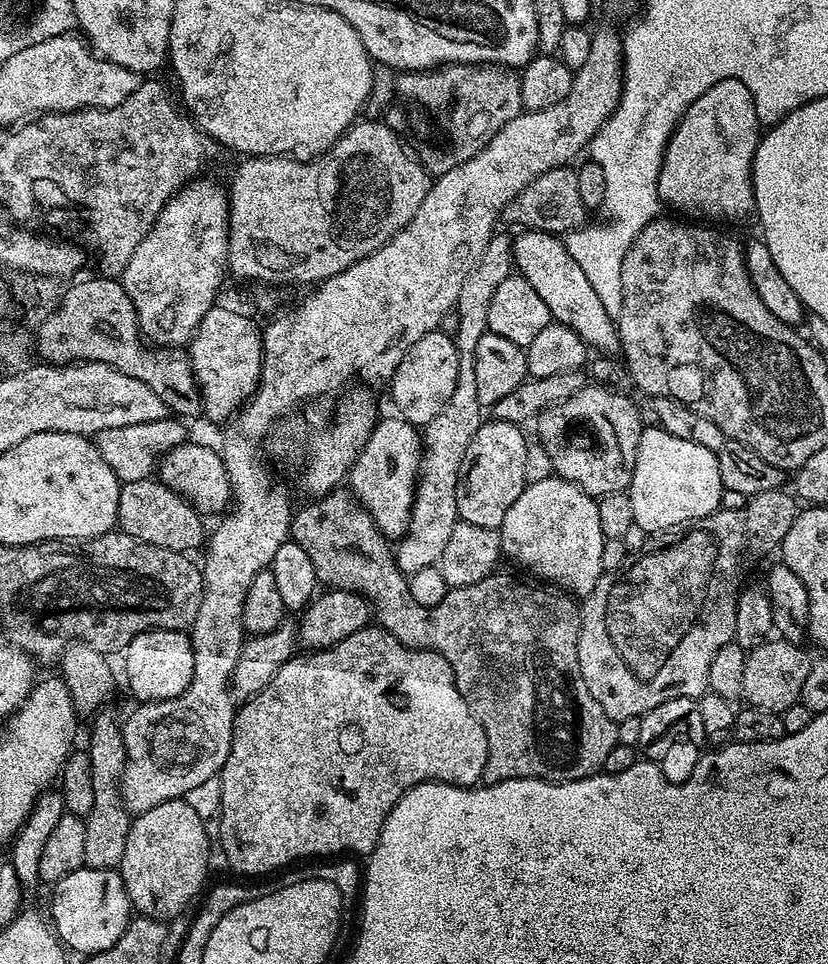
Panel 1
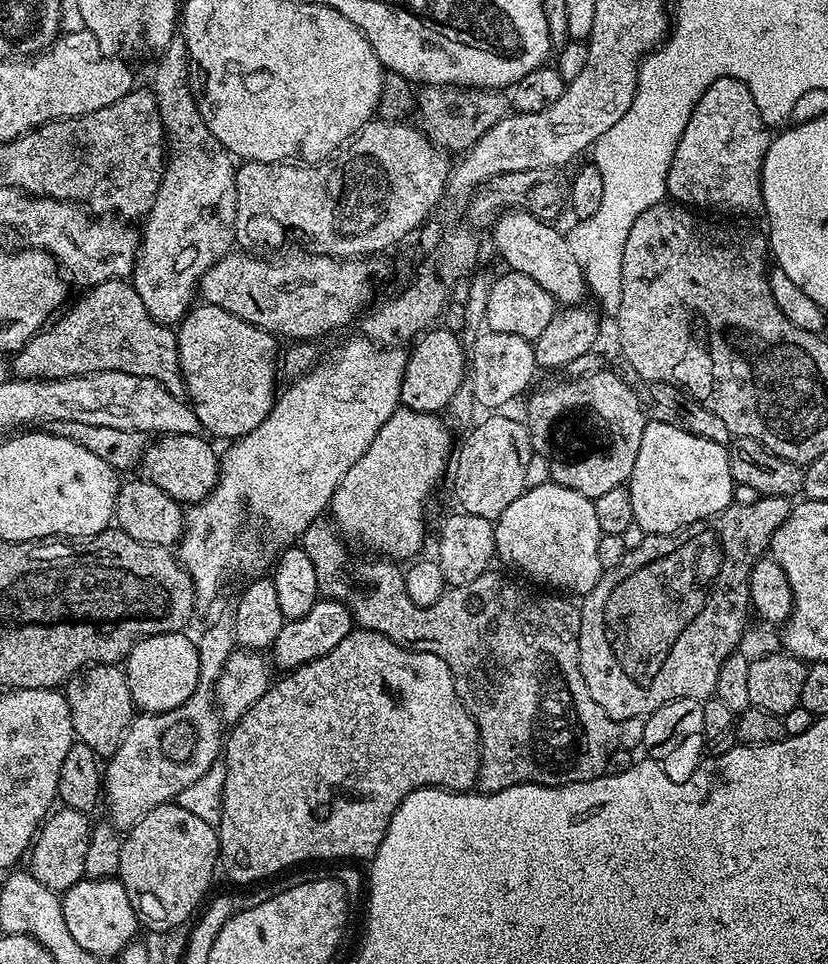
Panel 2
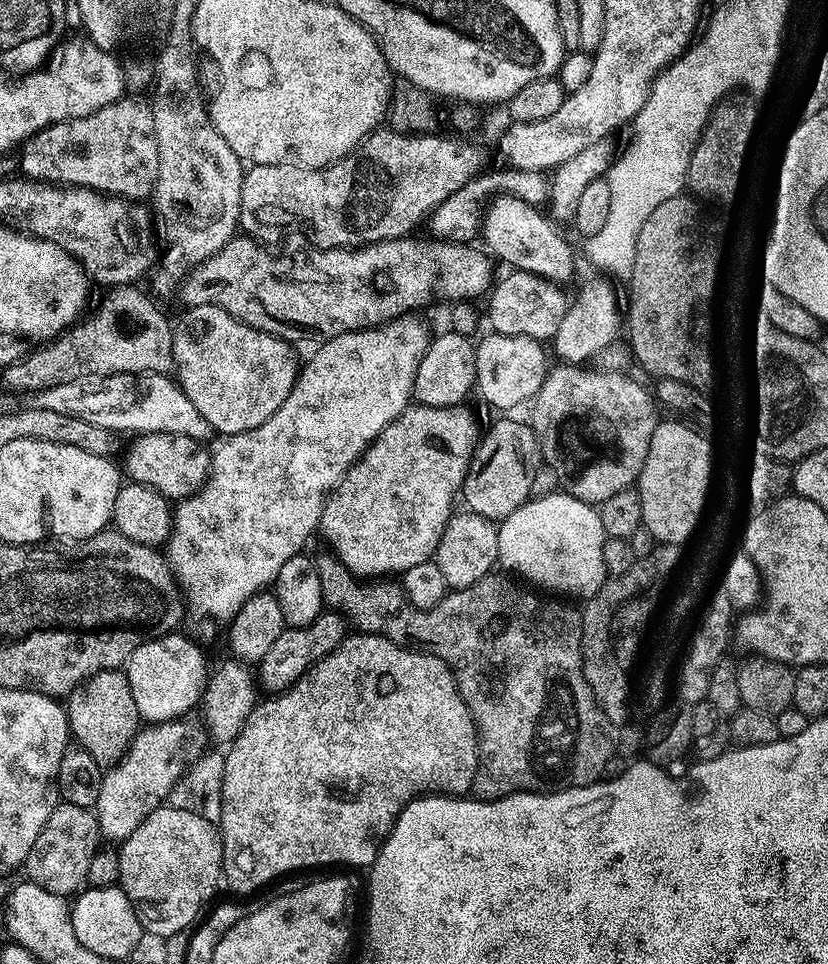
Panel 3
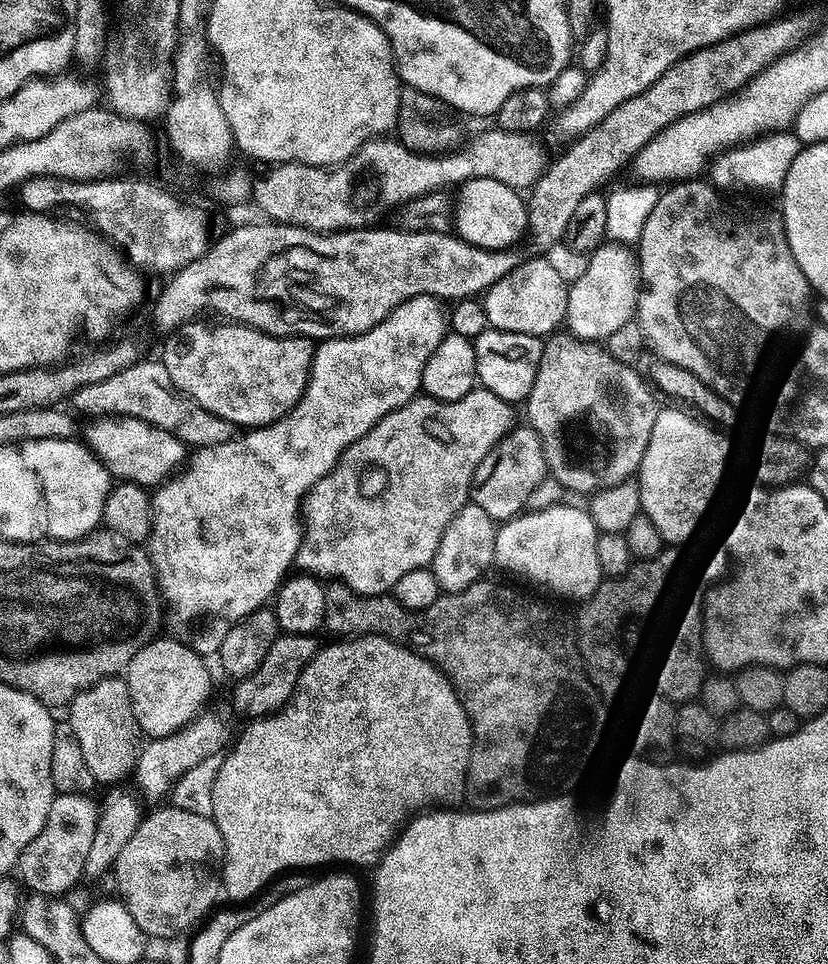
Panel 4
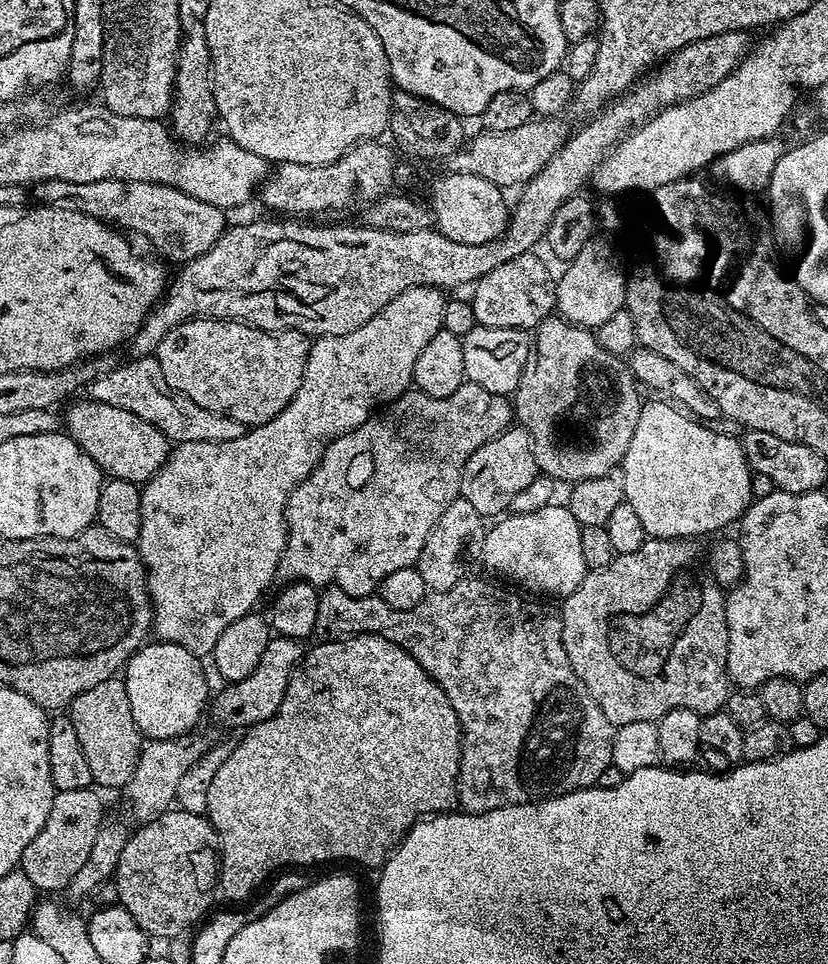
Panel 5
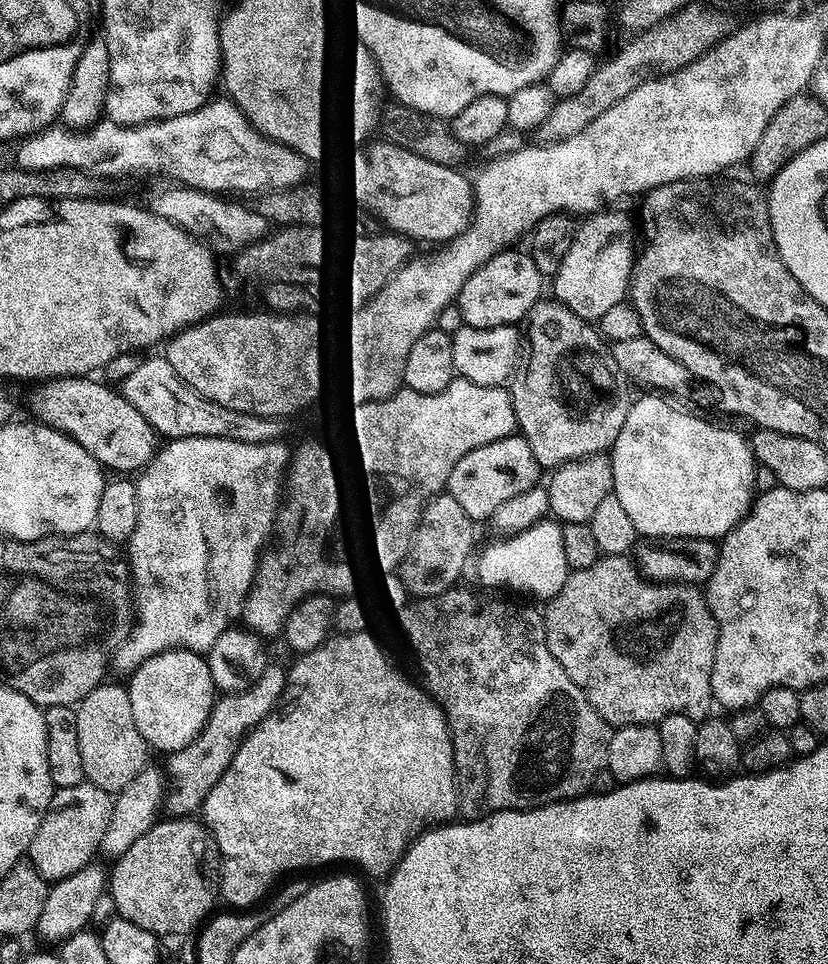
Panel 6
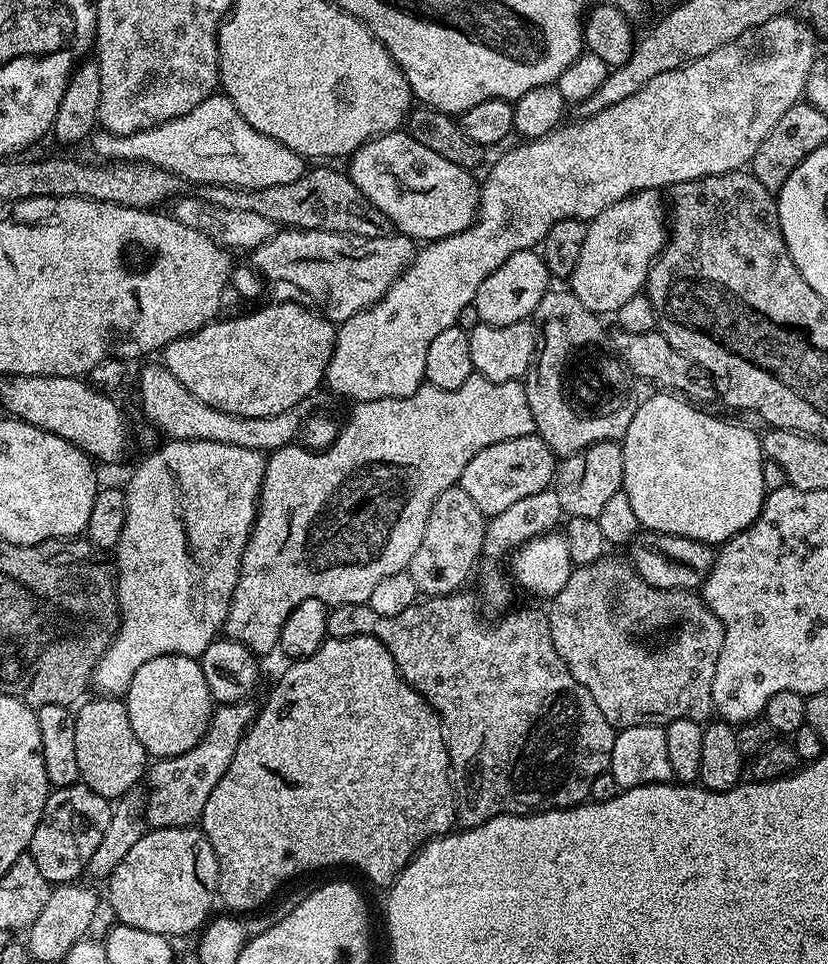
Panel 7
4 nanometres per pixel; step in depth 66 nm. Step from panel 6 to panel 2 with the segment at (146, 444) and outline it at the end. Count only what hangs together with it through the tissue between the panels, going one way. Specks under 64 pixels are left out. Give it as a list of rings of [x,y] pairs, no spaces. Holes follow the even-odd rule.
[[[160,434],[153,440],[156,441],[151,441],[140,455],[139,475],[158,486],[158,490],[166,490],[181,505],[191,506],[206,499],[220,478],[220,456],[207,444],[209,441],[203,435],[190,434]]]

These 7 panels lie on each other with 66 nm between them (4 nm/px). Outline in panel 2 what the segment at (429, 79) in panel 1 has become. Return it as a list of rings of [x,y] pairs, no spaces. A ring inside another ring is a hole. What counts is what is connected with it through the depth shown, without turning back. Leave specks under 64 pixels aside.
[[[424,86],[419,89],[416,108],[420,121],[418,127],[437,148],[445,153],[464,154],[499,120],[509,115],[510,100],[500,90],[469,90],[455,86]]]

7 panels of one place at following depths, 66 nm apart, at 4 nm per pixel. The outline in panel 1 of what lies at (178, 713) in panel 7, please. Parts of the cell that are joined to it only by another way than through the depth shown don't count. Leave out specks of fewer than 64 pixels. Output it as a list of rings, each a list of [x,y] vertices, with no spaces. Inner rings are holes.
[[[150,630],[138,634],[124,649],[122,659],[128,688],[140,702],[178,698],[190,686],[194,675],[194,650],[187,631]]]

